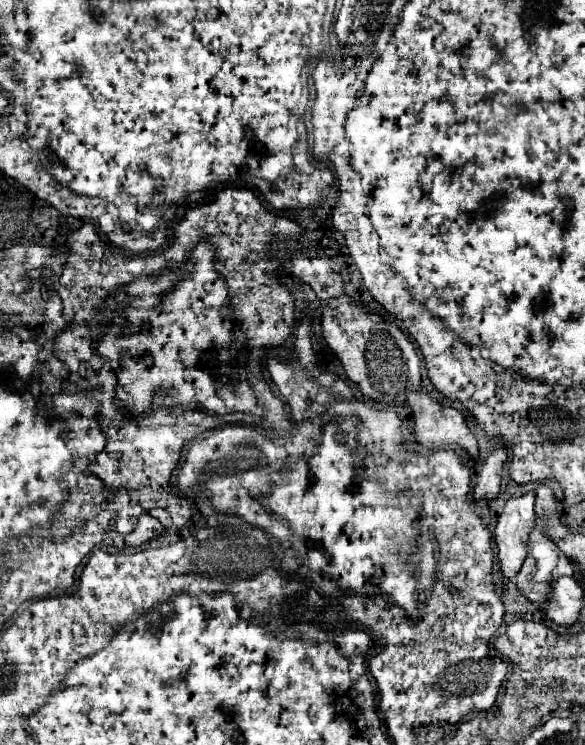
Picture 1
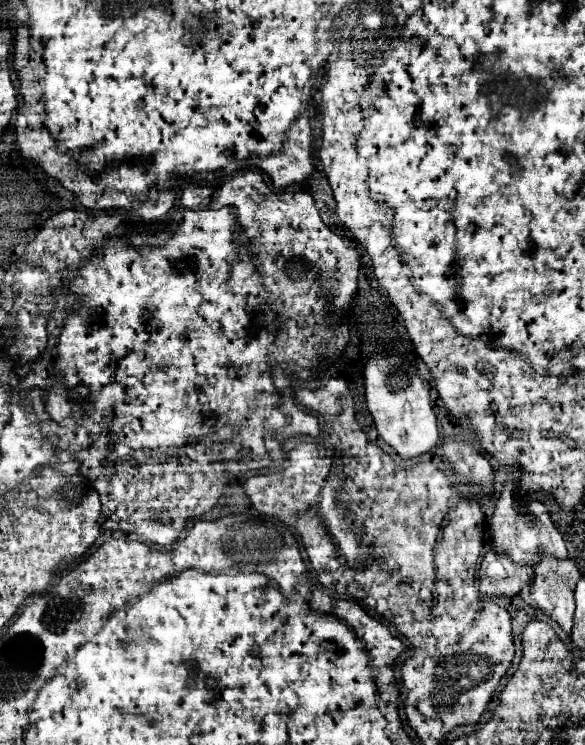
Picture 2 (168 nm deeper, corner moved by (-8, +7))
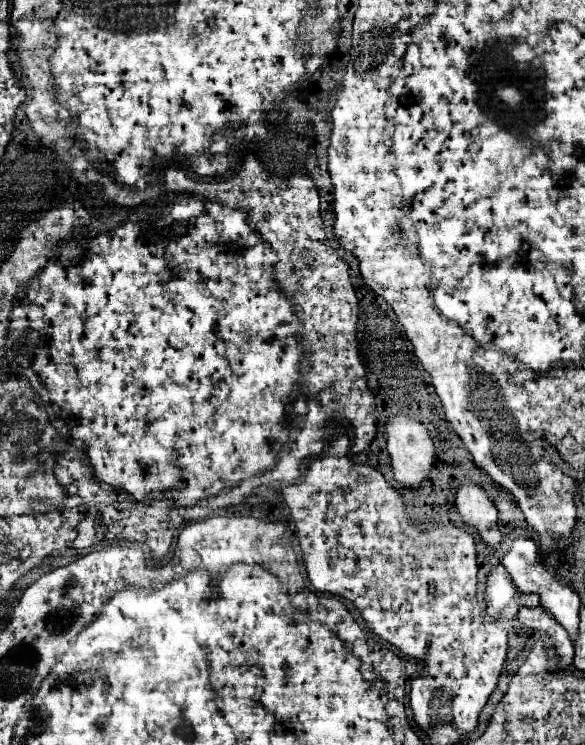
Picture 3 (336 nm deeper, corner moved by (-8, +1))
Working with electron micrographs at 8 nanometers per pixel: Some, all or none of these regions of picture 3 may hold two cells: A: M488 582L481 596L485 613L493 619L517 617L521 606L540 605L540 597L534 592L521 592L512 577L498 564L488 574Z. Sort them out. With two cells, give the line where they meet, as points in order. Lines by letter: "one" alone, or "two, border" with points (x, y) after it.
A: one

